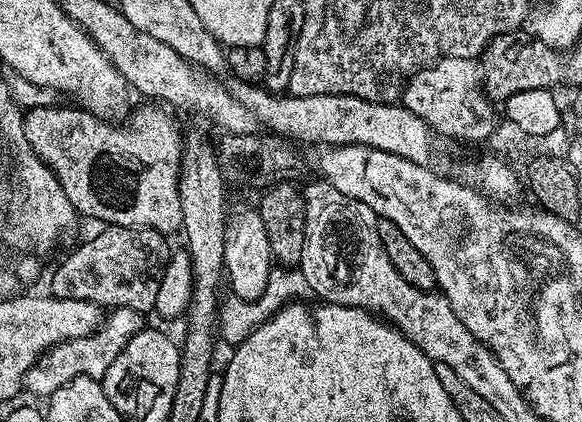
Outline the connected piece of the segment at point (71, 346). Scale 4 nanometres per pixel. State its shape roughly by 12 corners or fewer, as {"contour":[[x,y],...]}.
{"contour":[[112,309],[90,335],[48,350],[23,388],[47,399],[79,377],[104,378],[145,314]]}

